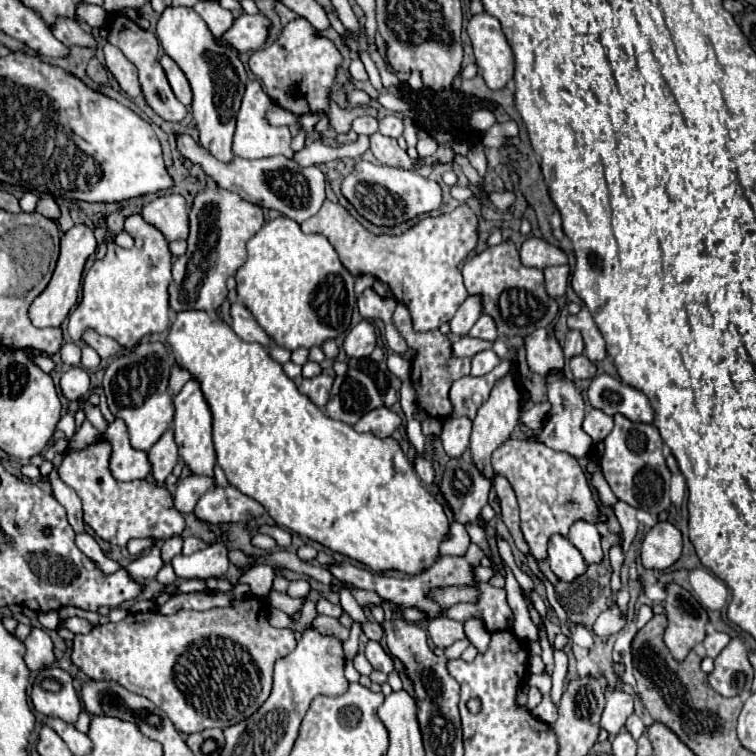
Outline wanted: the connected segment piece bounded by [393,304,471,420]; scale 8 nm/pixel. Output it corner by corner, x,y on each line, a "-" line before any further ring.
403,304
397,306
397,310
393,314
393,324
401,332
401,336
407,340
407,344
413,350
417,350
417,356
413,358
413,364
411,364
411,380
417,390
417,406
425,408
431,418
437,418
437,420
447,418
453,410
453,406
449,402
449,388
457,378
463,378
465,374
469,374
471,360
469,358
451,358
451,342
439,330
429,330
423,334
413,330
411,314
409,314
407,306
403,306

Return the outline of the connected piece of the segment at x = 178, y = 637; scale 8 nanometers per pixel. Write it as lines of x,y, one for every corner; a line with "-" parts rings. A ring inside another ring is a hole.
247,598
243,602
235,602
231,608
211,608
211,610
205,610
205,612
193,612
193,610
179,610
177,614
171,614
171,616
163,616
159,612
139,612
139,614
127,614
125,620
113,624
103,624
103,626
93,626
93,630
89,634
77,634
75,640
73,640
73,654
71,654
71,660
73,664
83,672
87,674
89,678
93,680
115,680
119,682
121,686
125,686
127,690
139,694
139,696
145,696
149,698
157,708
161,708
169,720
173,722
173,726
183,732
183,734
193,734
193,732
203,732
207,728
221,728
225,730
227,726
233,726
237,722
243,722
247,720
255,710
259,710
259,706
269,698
271,694
271,682
273,682
273,664
277,658
281,656
287,656
291,654
291,650
295,650
295,636
293,636
293,630
291,628
285,628
285,630
277,630
273,628
269,622
267,622
267,604
261,600
261,598

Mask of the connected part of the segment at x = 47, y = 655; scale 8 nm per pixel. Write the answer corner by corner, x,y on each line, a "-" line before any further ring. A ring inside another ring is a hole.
31,628
31,634
25,640
27,654
25,654
25,664
29,670
43,670
55,662
53,654
53,640
49,632
41,628

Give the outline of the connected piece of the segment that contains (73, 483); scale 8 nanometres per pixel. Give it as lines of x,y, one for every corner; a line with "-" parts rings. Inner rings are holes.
105,440
65,456
59,466
59,478
77,492
83,502
83,520
109,544
125,546
131,538
157,538
165,540
179,536
185,528
185,519
177,510
173,510
171,494
165,486
155,484
153,480
131,480
117,482
109,472
109,454
111,446

